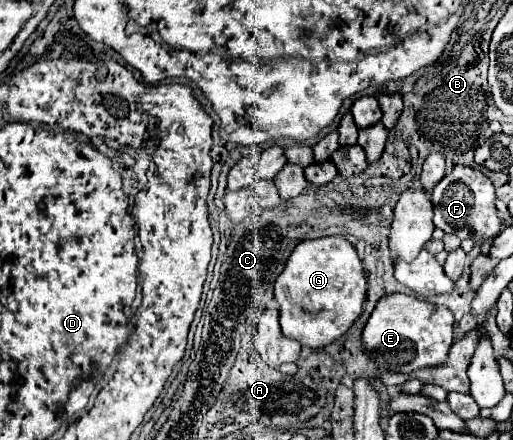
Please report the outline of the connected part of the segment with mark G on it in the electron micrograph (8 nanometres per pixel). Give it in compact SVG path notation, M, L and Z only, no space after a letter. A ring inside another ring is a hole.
M333 235L333 237L321 237L321 239L307 239L295 247L291 257L287 259L283 273L275 281L275 299L279 303L281 331L285 337L299 341L303 347L321 349L337 341L349 331L353 321L363 311L365 293L367 293L367 281L365 281L361 259L357 257L357 251L345 237Z

